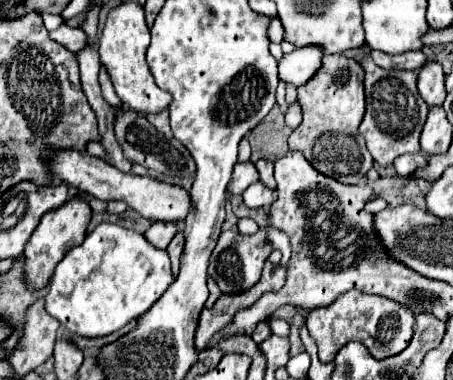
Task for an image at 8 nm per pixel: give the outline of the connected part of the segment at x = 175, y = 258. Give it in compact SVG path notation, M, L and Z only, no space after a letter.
M176 233L176 235L174 235L174 239L170 241L168 249L166 249L166 251L168 251L168 255L170 255L170 261L172 261L172 273L174 273L174 277L178 275L178 265L180 265L182 247L184 247L184 235Z

